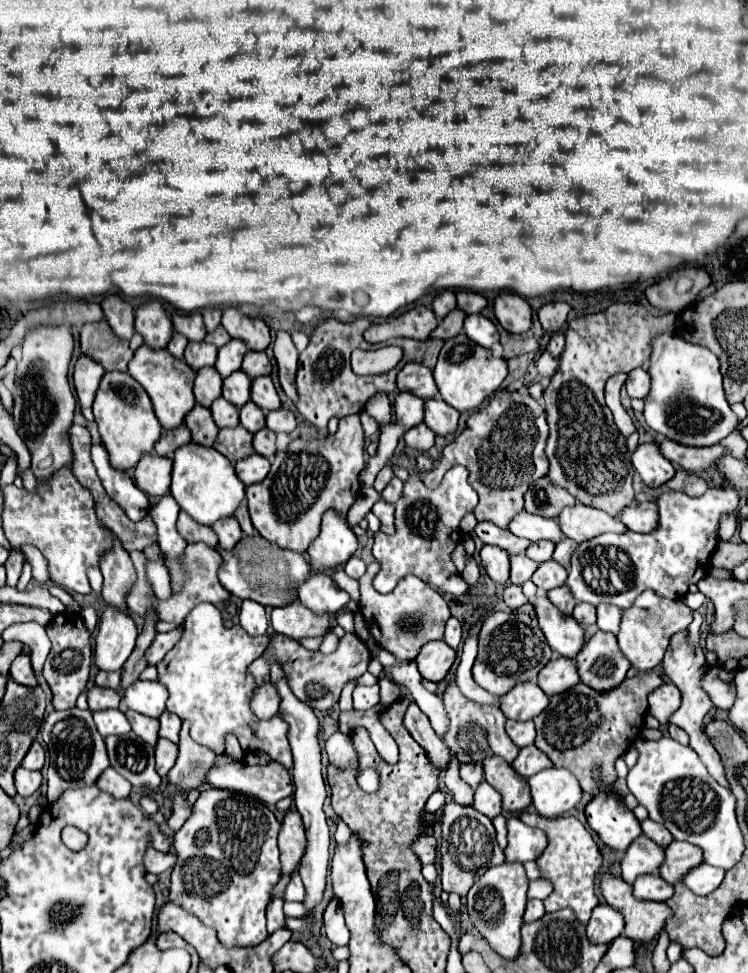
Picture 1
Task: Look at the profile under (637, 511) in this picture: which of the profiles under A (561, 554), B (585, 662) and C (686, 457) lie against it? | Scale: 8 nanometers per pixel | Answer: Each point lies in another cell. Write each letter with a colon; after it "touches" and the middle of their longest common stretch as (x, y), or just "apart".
A: apart
B: apart
C: apart

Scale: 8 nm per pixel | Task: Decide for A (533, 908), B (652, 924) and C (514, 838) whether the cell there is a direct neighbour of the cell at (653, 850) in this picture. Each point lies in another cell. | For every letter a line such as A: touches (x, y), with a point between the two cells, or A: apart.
A: apart
B: touches (625, 881)
C: apart

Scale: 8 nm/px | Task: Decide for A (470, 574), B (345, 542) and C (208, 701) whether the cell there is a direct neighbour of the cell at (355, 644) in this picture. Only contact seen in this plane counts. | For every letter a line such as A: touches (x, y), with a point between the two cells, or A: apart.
A: apart
B: apart
C: touches (253, 661)

